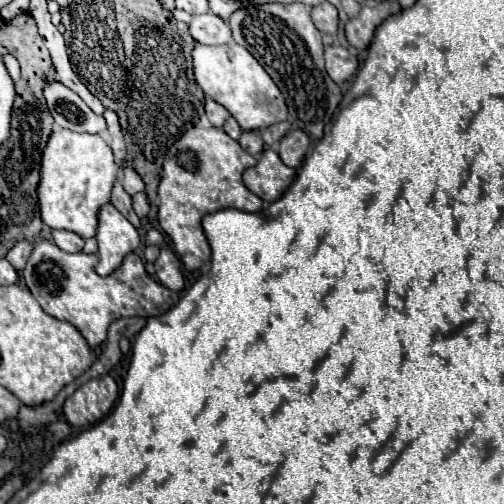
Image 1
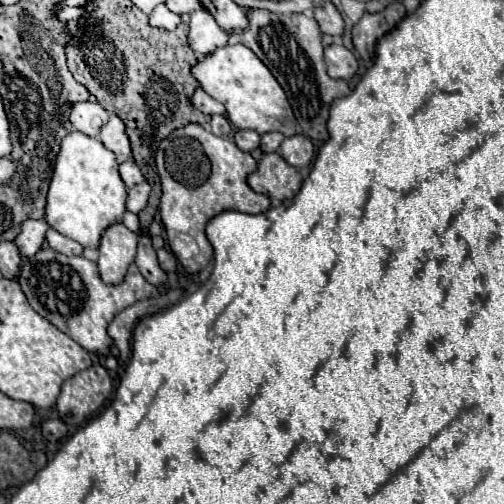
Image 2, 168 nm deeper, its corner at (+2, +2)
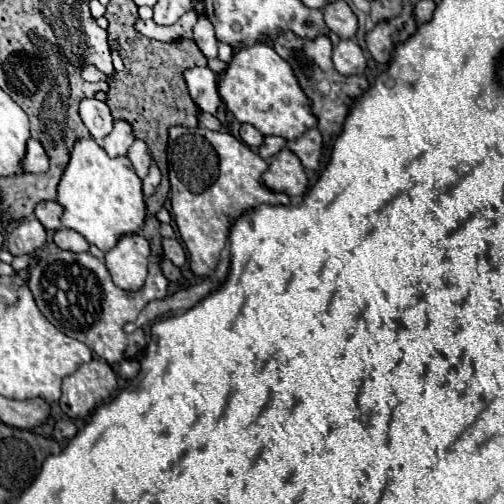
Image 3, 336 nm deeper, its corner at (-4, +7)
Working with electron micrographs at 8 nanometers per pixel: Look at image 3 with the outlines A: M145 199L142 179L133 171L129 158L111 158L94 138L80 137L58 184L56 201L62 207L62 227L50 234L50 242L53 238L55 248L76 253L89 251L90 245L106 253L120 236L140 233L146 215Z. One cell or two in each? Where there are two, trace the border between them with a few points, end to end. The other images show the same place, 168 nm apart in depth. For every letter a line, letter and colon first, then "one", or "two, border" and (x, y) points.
A: two, border (62, 227), (78, 231), (90, 244)

